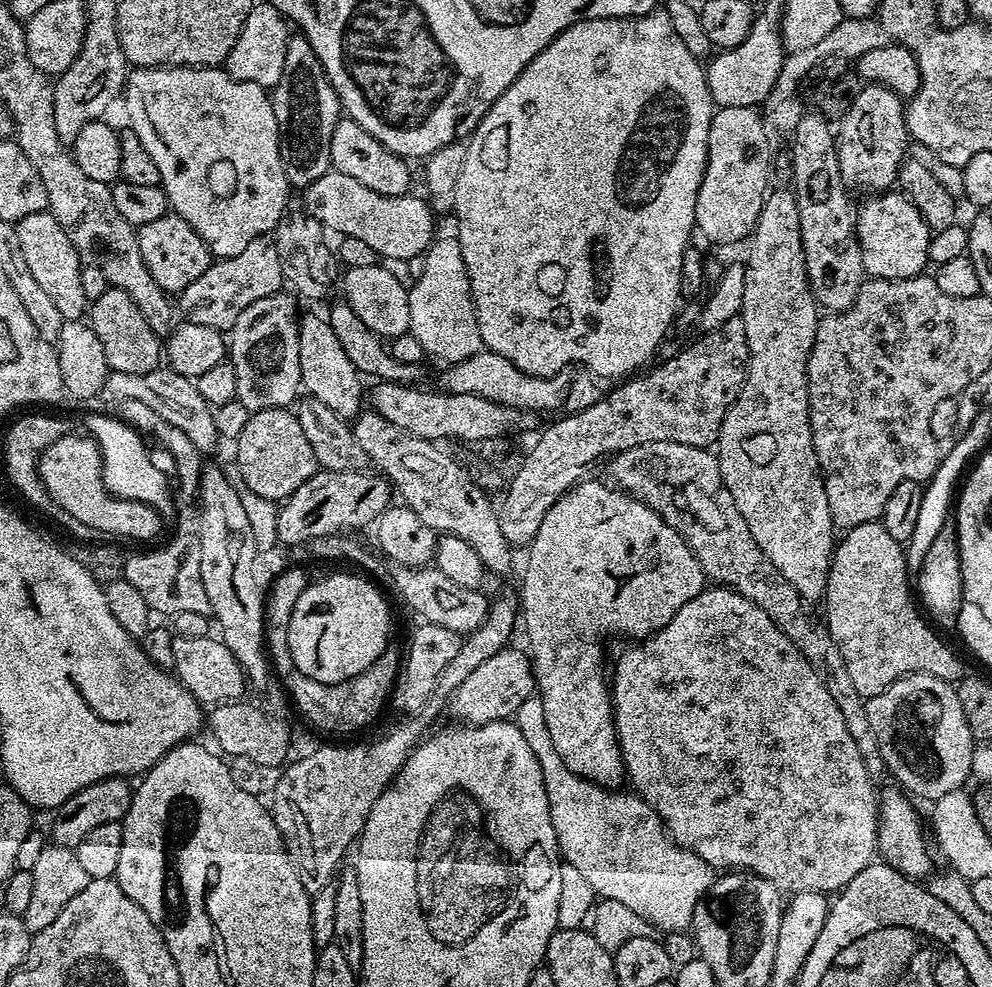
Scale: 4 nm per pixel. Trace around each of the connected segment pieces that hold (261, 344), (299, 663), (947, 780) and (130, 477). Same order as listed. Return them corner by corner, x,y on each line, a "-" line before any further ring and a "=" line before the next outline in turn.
281,290
266,298
258,298
258,302
250,302
226,332
226,356
238,378
236,399
248,408
249,413
295,405
298,400
296,391
299,393
302,388
298,358
298,300
295,295
287,296
286,293
=
352,570
333,572
333,576
313,579
302,590
302,598
290,614
288,641
297,672
317,682
338,684
363,677
389,648
392,616
383,594
368,581
371,579
=
915,672
903,676
901,680
882,690
882,694
867,697
864,705
866,718
870,718
870,730
874,730
874,738
884,759
885,769
890,776
892,772
893,778
897,780
893,781
905,793
913,797
921,796
922,799
928,800
927,802
935,802
938,798
942,798
942,794
950,794
967,785
968,776
970,780
973,775
974,737
966,714
962,710
959,691
949,681
=
89,411
83,415
83,428
96,442
100,448
100,456
103,458
104,484
109,492
120,499
140,501
150,505
162,518
168,518
174,512
174,504
170,494
171,481
167,480
165,474
152,462
144,443
145,439
136,431
108,414

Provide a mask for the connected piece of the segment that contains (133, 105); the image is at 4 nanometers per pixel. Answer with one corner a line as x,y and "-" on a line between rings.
220,66
210,68
132,68
128,73
128,79
124,82
122,104
123,100
124,112
128,115
127,127
134,134
138,134
138,142
142,142
142,146
146,146
146,154
150,154
150,158
154,158
154,166
158,166
160,175
159,185
166,194
169,209
184,219
200,235
202,242
206,242
206,246
212,251
213,257
223,258
242,254
242,250
246,250
246,246
250,246
250,242
254,242
254,238
268,236
284,219
289,211
288,191
290,191
290,185
280,157
278,118
274,118
274,106
269,89
258,86
254,82
238,82
234,78
230,78
230,74

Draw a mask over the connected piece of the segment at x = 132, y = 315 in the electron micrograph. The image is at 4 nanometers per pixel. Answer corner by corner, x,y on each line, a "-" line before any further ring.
108,286
102,294
98,294
96,300
91,301
86,312
87,323
92,325
98,342
102,344
102,354
106,356
109,369
122,374
150,374
162,364
162,340
156,331
150,326
148,319
138,310
134,298
126,294
126,290
118,290

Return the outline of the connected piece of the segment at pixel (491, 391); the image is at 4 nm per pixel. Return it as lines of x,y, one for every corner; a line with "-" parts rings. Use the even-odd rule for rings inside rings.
487,350
459,360
456,364
448,364
445,369
442,388
447,393
474,394
495,404
523,408
526,412
537,414
556,411
559,413
561,410
565,413
581,412
586,406
598,402
602,395
602,389
596,385
599,383
583,366
564,368
556,376
531,376
518,370
518,366
510,362
510,358
502,358
502,354

